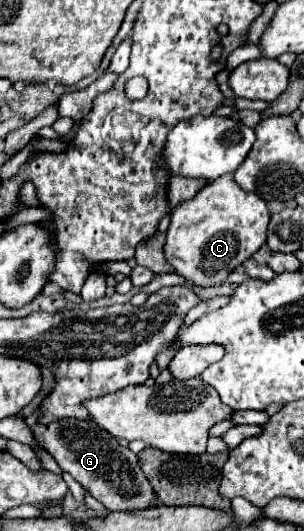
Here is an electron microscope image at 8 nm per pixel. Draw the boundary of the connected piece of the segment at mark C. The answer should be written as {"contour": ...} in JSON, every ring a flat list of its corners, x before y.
{"contour":[[232,174,208,182,192,200,182,202,170,214,170,228,164,244,168,264,198,286,224,282,230,270,248,260,266,244,266,226,270,220,268,206,262,198,244,192]]}

